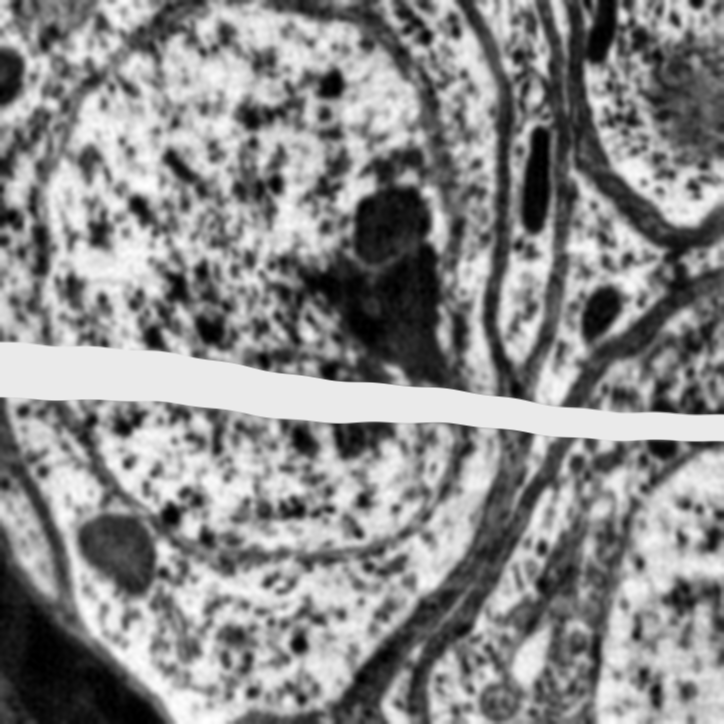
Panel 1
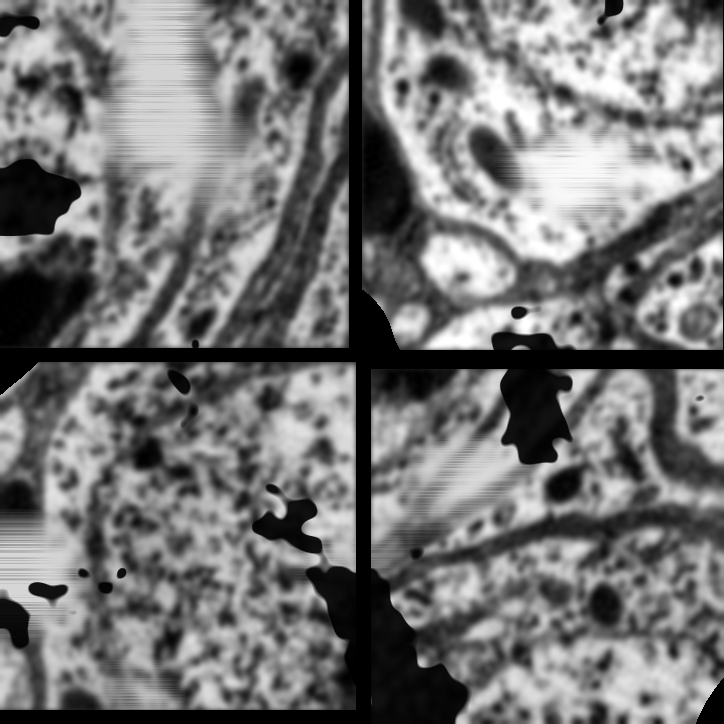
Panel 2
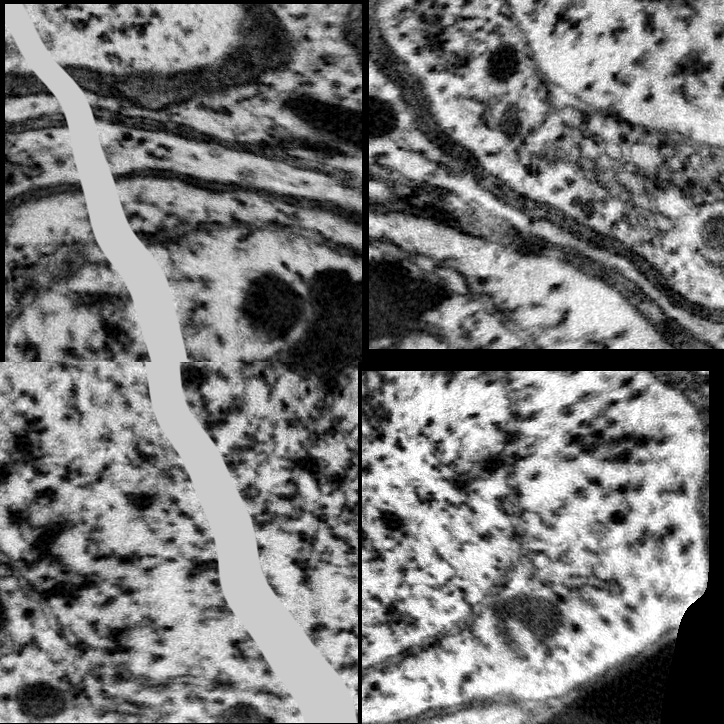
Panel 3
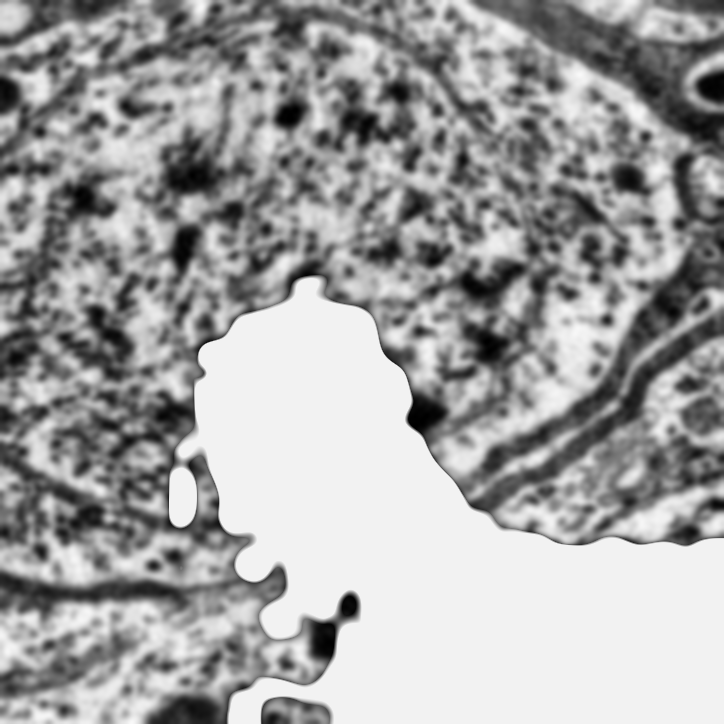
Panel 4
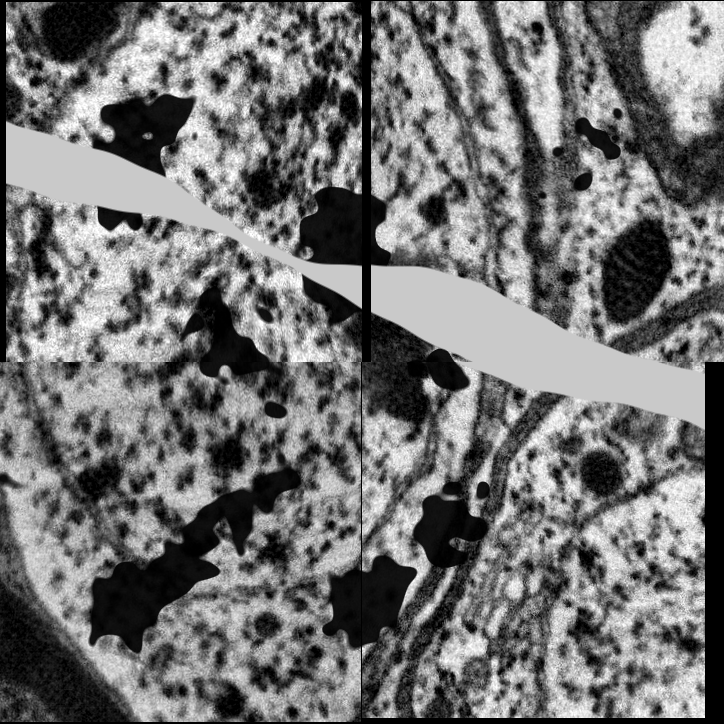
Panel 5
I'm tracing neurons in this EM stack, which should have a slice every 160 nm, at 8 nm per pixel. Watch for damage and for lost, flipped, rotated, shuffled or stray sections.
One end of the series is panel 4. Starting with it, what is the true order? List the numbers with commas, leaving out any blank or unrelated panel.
4, 5, 3, 1, 2

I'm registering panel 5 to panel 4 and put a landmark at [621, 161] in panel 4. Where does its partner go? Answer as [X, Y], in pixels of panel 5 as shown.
[235, 711]

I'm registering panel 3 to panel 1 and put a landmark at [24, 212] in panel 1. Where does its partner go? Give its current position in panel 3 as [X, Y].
[182, 688]

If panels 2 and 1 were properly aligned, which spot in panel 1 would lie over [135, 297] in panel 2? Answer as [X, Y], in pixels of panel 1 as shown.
[466, 221]

